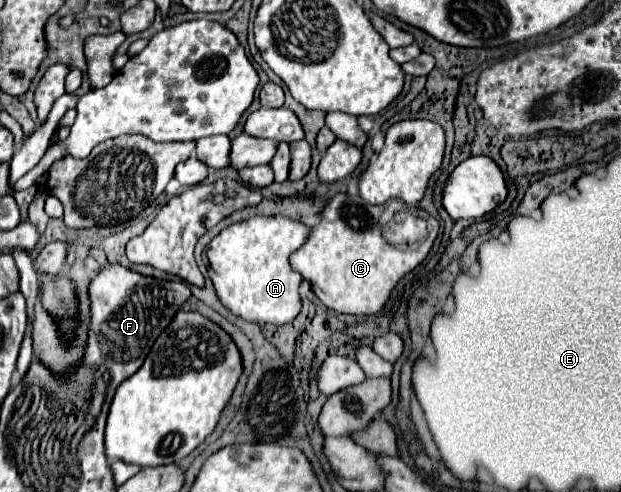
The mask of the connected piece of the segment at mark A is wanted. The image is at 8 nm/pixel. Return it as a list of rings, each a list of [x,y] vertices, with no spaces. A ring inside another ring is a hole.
[[[254,216],[224,228],[206,246],[208,274],[218,300],[236,316],[264,324],[288,324],[300,312],[298,286],[302,276],[288,264],[288,256],[302,246],[310,228],[284,216]]]

